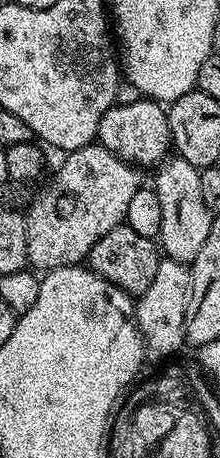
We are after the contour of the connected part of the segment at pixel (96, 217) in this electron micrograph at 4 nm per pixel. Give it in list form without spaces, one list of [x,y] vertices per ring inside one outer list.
[[[96,142],[88,144],[79,150],[68,153],[64,159],[65,161],[62,162],[61,169],[50,178],[49,185],[47,185],[46,188],[30,202],[29,209],[24,209],[23,212],[25,221],[27,222],[27,258],[29,259],[29,264],[32,265],[34,269],[40,270],[42,273],[50,272],[56,268],[72,268],[80,265],[82,262],[88,261],[89,251],[95,246],[95,242],[99,242],[99,238],[103,238],[103,234],[107,234],[107,230],[117,228],[125,223],[127,206],[130,204],[131,198],[135,194],[135,190],[139,190],[143,186],[143,180],[141,180],[141,176],[143,176],[142,169],[129,164],[125,160],[121,160],[115,154],[111,154],[111,150],[107,150],[102,144]]]

